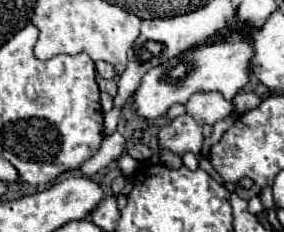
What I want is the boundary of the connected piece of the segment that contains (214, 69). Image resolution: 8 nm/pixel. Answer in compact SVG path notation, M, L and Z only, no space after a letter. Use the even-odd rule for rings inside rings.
M227 35L223 41L197 47L195 51L185 51L179 57L173 57L153 69L149 69L133 93L133 109L143 119L157 119L167 113L167 109L175 103L187 105L189 97L195 93L221 93L227 101L231 101L249 81L249 59L251 59L251 43L243 39L243 35Z

